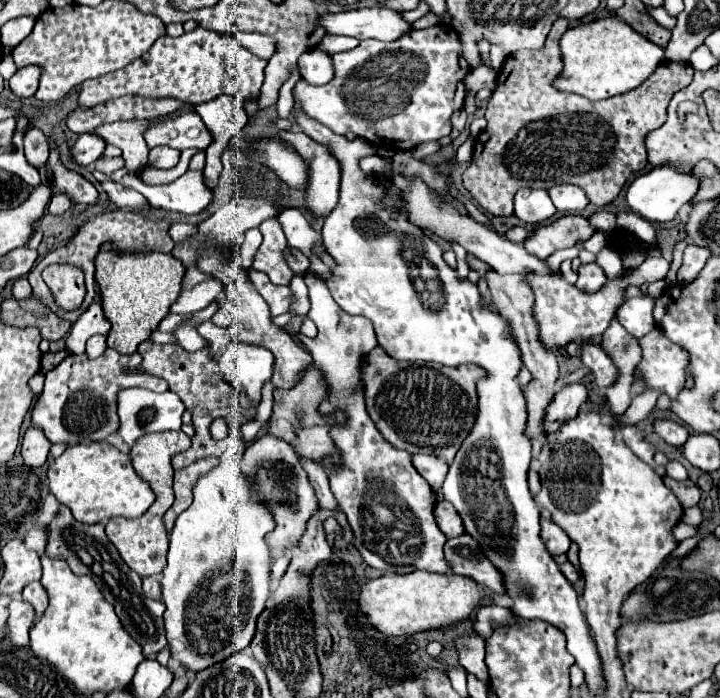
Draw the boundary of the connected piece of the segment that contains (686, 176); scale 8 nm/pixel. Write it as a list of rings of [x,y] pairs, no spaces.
[[[675,164],[657,166],[651,172],[633,180],[633,184],[627,190],[627,208],[647,220],[667,222],[677,216],[681,206],[685,206],[693,200],[693,196],[697,194],[697,188],[699,188],[699,178],[693,174],[693,170],[683,172]]]

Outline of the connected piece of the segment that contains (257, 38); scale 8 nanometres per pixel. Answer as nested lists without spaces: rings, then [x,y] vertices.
[[[239,34],[239,40],[245,48],[249,48],[253,54],[265,60],[269,60],[277,52],[275,40],[263,34]]]

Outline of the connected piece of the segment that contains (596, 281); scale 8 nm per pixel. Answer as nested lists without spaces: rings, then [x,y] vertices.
[[[589,262],[589,264],[579,266],[577,288],[585,290],[585,292],[597,292],[597,288],[601,288],[605,282],[607,282],[607,276],[597,262]]]

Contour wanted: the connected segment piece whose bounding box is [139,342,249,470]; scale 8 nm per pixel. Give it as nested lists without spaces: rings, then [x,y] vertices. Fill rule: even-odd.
[[[143,342],[139,346],[139,352],[143,356],[141,362],[141,372],[149,372],[153,376],[161,376],[163,380],[169,382],[169,390],[179,394],[181,400],[185,402],[187,410],[191,410],[192,423],[195,426],[195,436],[191,438],[191,448],[185,452],[179,452],[171,458],[173,468],[185,468],[189,464],[193,464],[199,458],[207,458],[207,456],[221,456],[229,444],[233,444],[233,430],[239,430],[237,422],[229,420],[229,430],[231,436],[227,436],[225,440],[217,442],[211,438],[209,434],[209,426],[213,422],[213,416],[237,416],[237,412],[241,412],[243,408],[247,408],[249,398],[245,396],[245,390],[241,388],[241,384],[231,384],[227,378],[221,376],[219,366],[209,358],[209,345],[205,350],[199,352],[187,352],[177,344],[155,344],[155,342]]]

